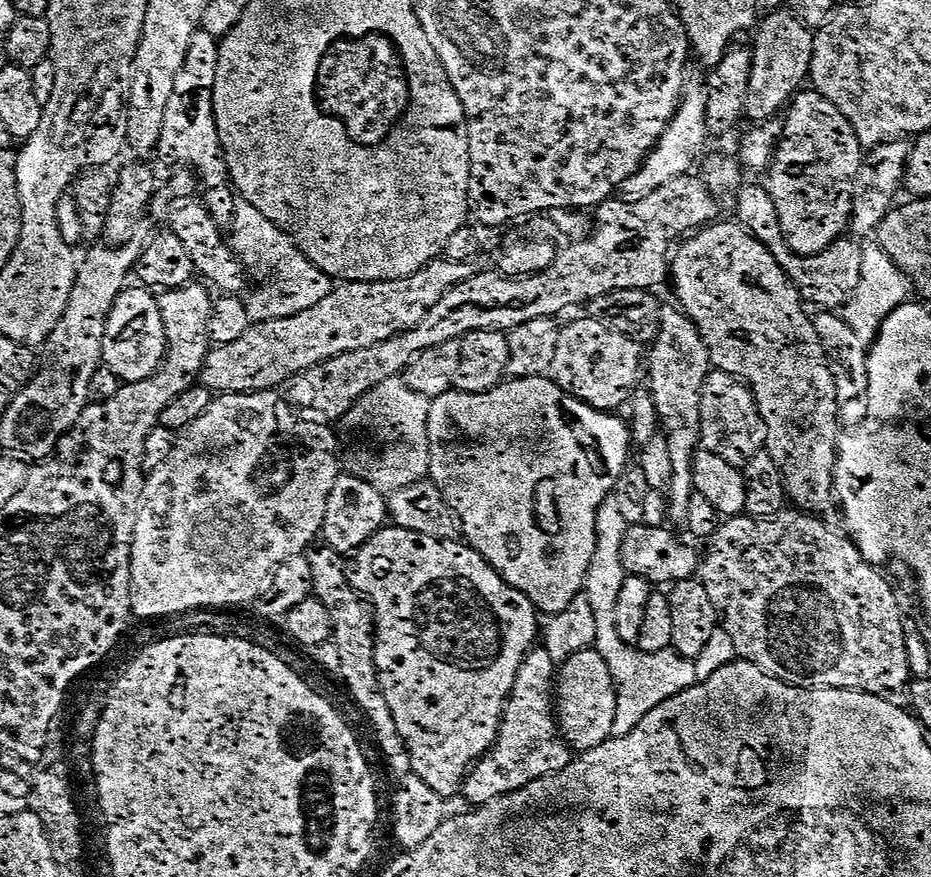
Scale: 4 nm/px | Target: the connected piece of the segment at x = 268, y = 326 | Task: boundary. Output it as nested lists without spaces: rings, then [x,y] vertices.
[[[437,258],[429,262],[422,270],[418,270],[414,274],[405,276],[402,280],[370,280],[367,282],[340,282],[333,287],[330,294],[326,294],[326,298],[322,298],[322,302],[318,302],[318,306],[310,306],[310,310],[302,310],[298,314],[294,314],[290,318],[278,318],[277,320],[261,320],[254,322],[250,326],[250,330],[246,330],[246,334],[242,334],[242,338],[237,338],[234,342],[226,342],[225,344],[217,344],[208,351],[208,357],[204,363],[204,369],[200,372],[200,380],[203,387],[208,388],[214,394],[231,394],[233,392],[266,392],[269,390],[279,389],[279,384],[287,385],[296,379],[301,372],[310,370],[314,366],[318,366],[322,362],[326,362],[330,358],[338,358],[338,354],[350,354],[350,350],[366,350],[366,346],[374,346],[378,342],[386,342],[386,338],[394,338],[398,334],[402,334],[406,330],[410,330],[414,326],[418,326],[418,322],[422,322],[422,318],[426,318],[426,314],[430,314],[430,310],[434,310],[434,306],[442,299],[442,294],[446,294],[450,290],[454,290],[454,286],[458,286],[462,282],[466,282],[470,277],[475,276],[478,271],[477,265],[472,262],[454,262],[447,258]]]

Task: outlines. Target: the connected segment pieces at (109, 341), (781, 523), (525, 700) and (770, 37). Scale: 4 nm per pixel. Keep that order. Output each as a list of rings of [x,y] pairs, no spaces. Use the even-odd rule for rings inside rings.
[[[143,286],[134,288],[120,297],[118,314],[108,317],[108,334],[104,337],[103,363],[113,368],[121,381],[129,384],[150,378],[155,372],[159,372],[164,362],[164,354],[168,350],[162,310],[158,306],[156,296]]]
[[[785,510],[766,518],[741,514],[725,519],[712,539],[707,541],[706,548],[708,553],[703,553],[698,576],[706,586],[706,594],[710,594],[710,602],[714,602],[717,613],[722,617],[722,627],[734,641],[734,650],[739,659],[750,661],[766,674],[793,684],[796,688],[848,688],[851,692],[877,696],[899,708],[909,707],[909,687],[914,677],[910,658],[907,657],[908,632],[904,628],[904,612],[900,609],[900,600],[891,582],[880,573],[883,571],[877,565],[868,564],[847,535],[839,536],[819,515],[799,510]]]
[[[542,646],[533,647],[532,651],[525,656],[518,672],[518,678],[514,684],[512,697],[504,708],[504,717],[500,720],[500,733],[495,746],[480,760],[476,761],[473,769],[464,780],[463,799],[468,799],[472,806],[489,804],[498,797],[511,792],[522,790],[530,786],[530,782],[538,782],[547,776],[558,774],[570,766],[574,759],[574,753],[568,747],[564,737],[560,734],[560,726],[556,719],[554,707],[554,685],[558,675],[558,661],[550,658],[550,654]]]
[[[784,10],[773,11],[763,20],[764,17],[759,21],[760,33],[752,49],[753,68],[750,70],[749,96],[745,106],[747,119],[752,119],[752,122],[779,117],[791,104],[793,96],[805,87],[812,71],[813,29]]]

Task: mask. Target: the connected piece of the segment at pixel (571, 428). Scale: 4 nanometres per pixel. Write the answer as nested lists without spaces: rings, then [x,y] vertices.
[[[535,376],[525,380],[509,379],[499,388],[483,392],[482,394],[470,394],[469,392],[457,392],[455,390],[435,397],[430,403],[430,418],[428,419],[428,445],[430,446],[430,466],[428,467],[430,479],[436,484],[449,504],[456,512],[460,520],[462,536],[465,541],[486,562],[490,562],[493,570],[499,574],[510,586],[514,586],[526,598],[530,598],[541,613],[555,614],[566,610],[574,598],[581,595],[584,579],[590,566],[590,558],[594,558],[594,546],[596,545],[596,511],[602,506],[602,502],[615,493],[618,478],[629,467],[628,450],[633,447],[632,433],[629,425],[619,420],[619,415],[611,412],[600,412],[597,408],[591,408],[583,404],[578,398],[574,398],[568,392],[563,392],[551,378]]]

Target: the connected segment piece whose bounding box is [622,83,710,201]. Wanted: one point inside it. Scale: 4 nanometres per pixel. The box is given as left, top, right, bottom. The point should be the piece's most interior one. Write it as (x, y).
(685, 135)

